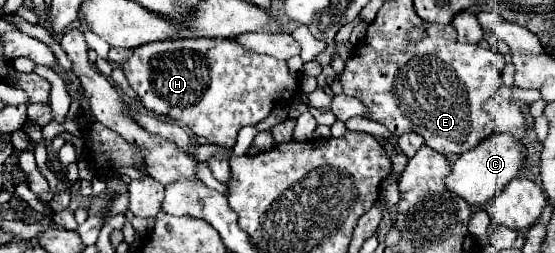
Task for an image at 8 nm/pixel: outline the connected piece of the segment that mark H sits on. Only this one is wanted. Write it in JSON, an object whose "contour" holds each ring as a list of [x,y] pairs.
{"contour":[[[177,39],[147,43],[137,47],[135,53],[123,61],[123,71],[129,85],[149,111],[169,117],[179,125],[187,125],[197,137],[205,137],[209,143],[221,147],[233,147],[241,127],[261,123],[269,117],[275,105],[289,103],[301,95],[301,73],[293,73],[285,61],[275,57],[245,51],[235,39]]]}

